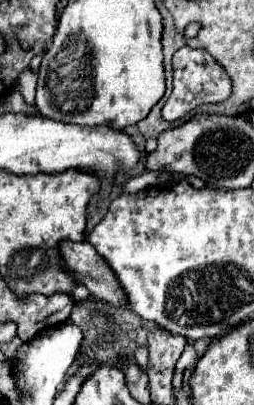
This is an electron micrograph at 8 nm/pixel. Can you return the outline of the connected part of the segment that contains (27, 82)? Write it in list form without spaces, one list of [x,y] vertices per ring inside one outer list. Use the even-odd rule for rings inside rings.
[[[24,73],[16,85],[16,89],[24,95],[24,101],[28,105],[34,105],[34,93],[36,93],[36,75],[34,73]]]

